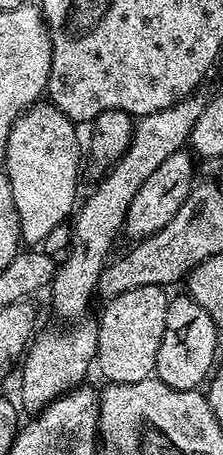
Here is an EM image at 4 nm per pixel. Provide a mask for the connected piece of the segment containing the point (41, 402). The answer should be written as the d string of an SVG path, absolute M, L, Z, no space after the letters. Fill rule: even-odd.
M189 95L169 109L142 116L134 124L134 135L124 155L94 184L95 192L84 203L82 200L73 219L70 247L56 266L49 288L51 307L55 310L56 317L79 320L68 331L47 331L43 336L40 334L28 346L21 363L23 372L19 375L18 402L24 412L42 411L54 399L60 399L68 391L80 386L86 380L83 378L86 377L87 370L90 367L92 370L99 340L99 324L94 318L83 318L91 307L91 298L96 298L99 278L112 254L111 246L114 245L115 238L120 238L129 205L133 197L137 197L137 189L145 185L149 173L153 173L153 169L157 169L157 165L161 165L161 161L165 161L169 153L182 151L188 146L193 125L197 125L197 117L201 117L201 109L205 109L207 104L207 99L201 95Z

